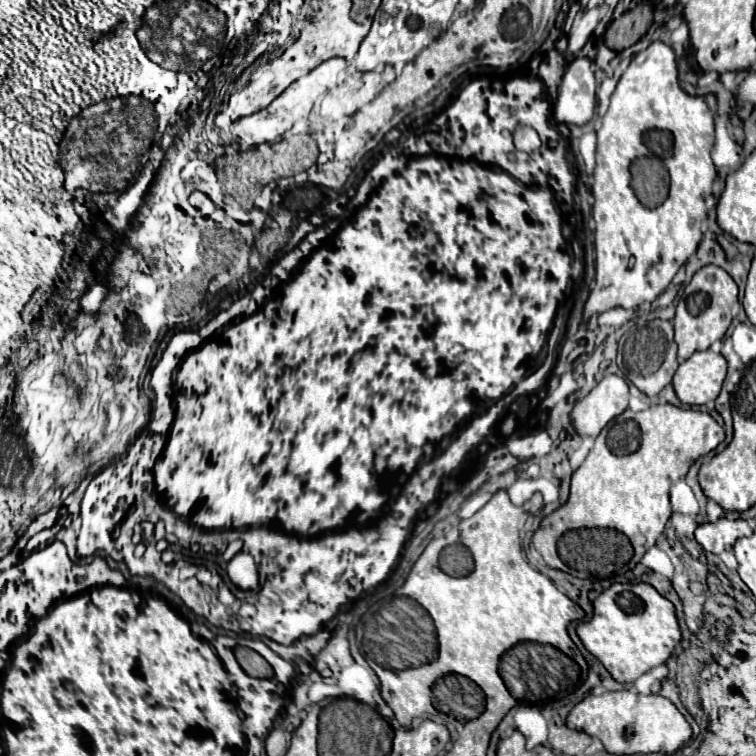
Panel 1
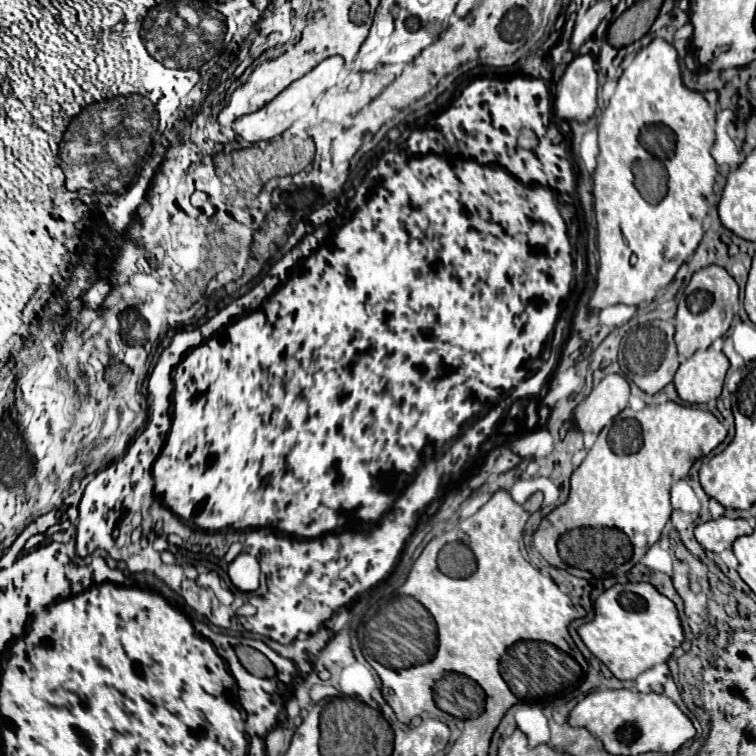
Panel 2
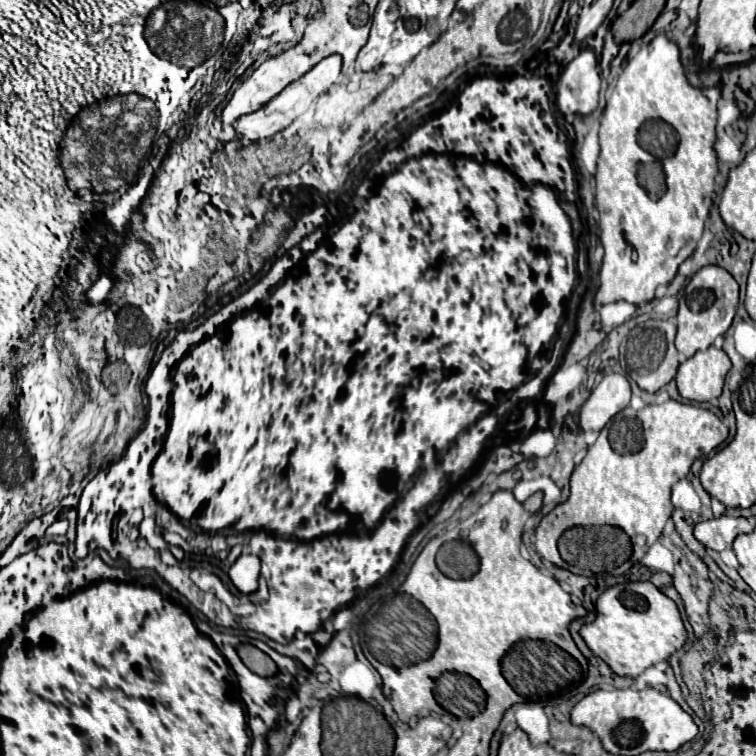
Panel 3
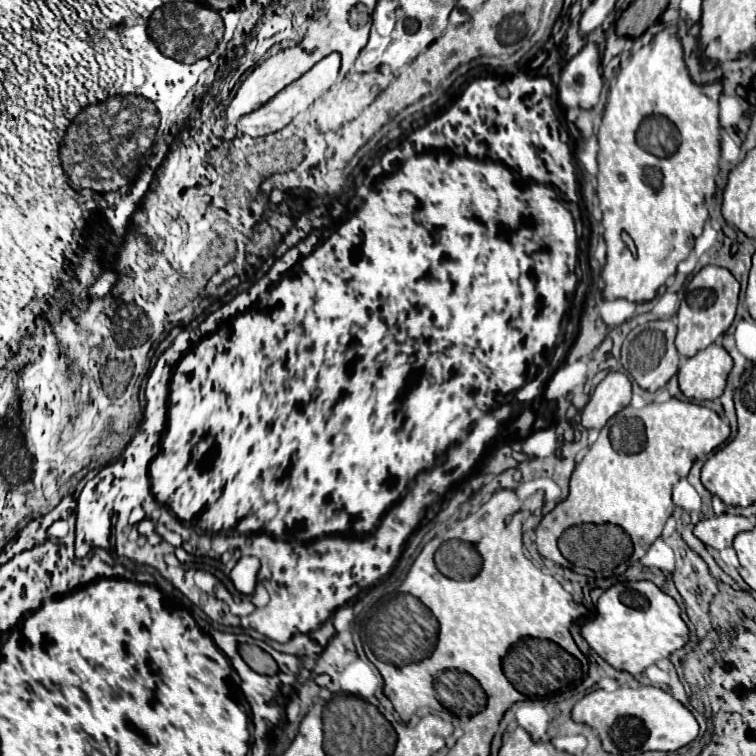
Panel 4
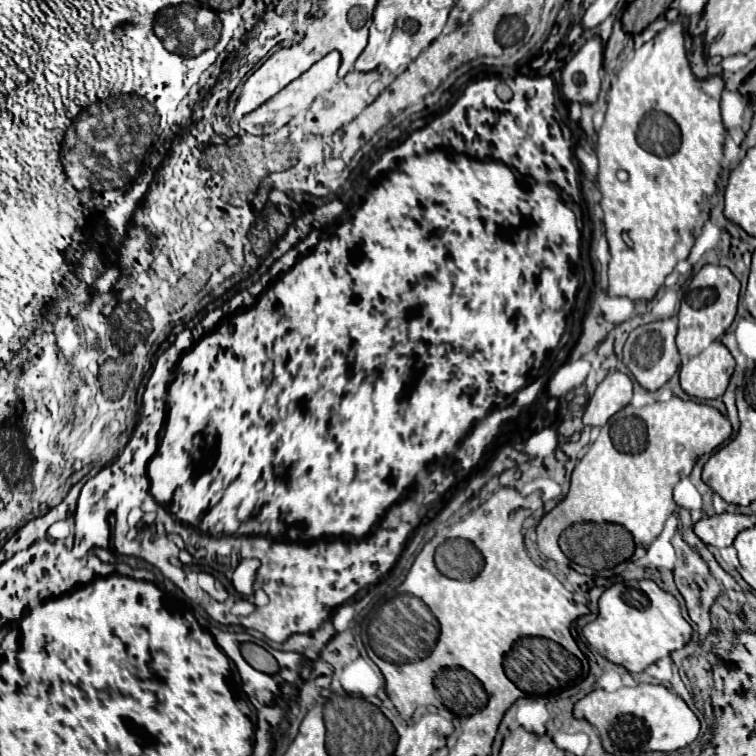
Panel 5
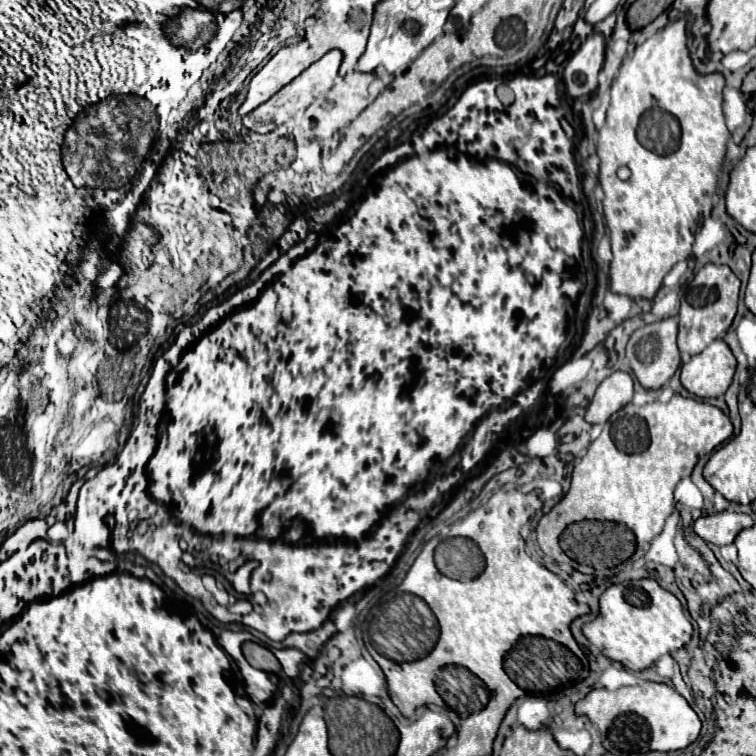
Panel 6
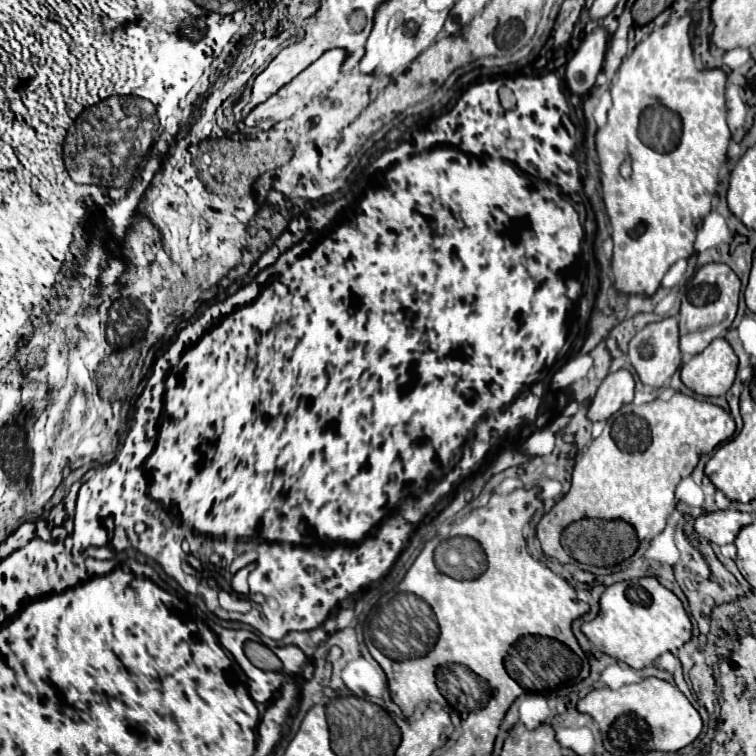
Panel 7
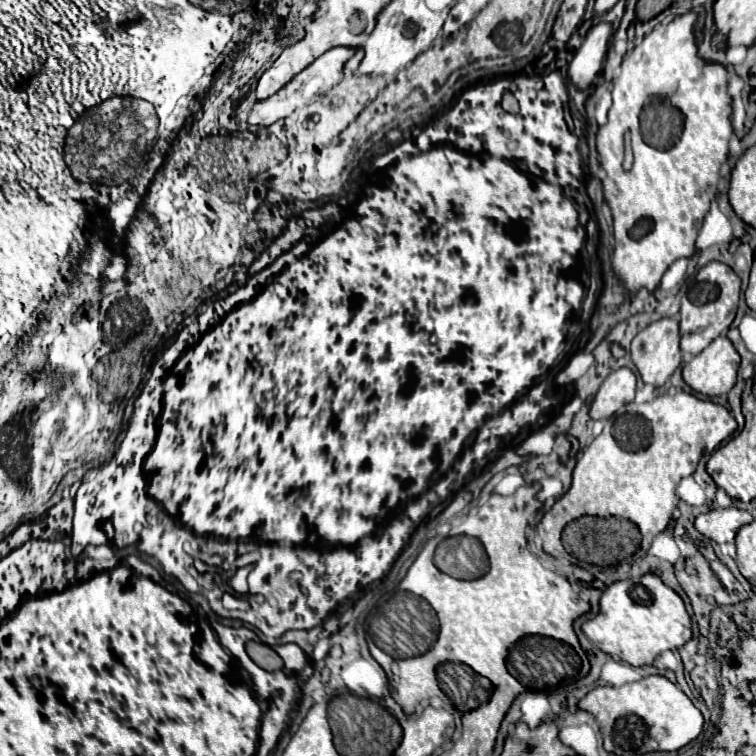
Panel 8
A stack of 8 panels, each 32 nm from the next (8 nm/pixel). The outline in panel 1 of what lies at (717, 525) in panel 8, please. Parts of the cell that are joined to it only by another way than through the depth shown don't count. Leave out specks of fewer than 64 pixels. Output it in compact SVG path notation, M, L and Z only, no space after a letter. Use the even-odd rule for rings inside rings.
M718 518L716 522L706 522L696 528L696 540L704 548L704 552L722 554L724 550L732 550L734 542L742 536L750 536L752 528L746 520L728 520Z

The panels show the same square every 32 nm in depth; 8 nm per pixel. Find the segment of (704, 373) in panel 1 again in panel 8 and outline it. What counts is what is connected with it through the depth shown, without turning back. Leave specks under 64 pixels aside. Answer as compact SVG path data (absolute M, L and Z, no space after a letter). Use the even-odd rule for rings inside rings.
M718 336L708 348L684 364L684 380L696 392L706 396L728 394L736 384L740 354L728 336Z

